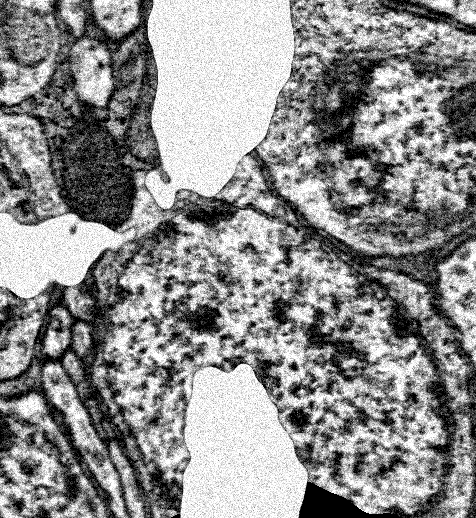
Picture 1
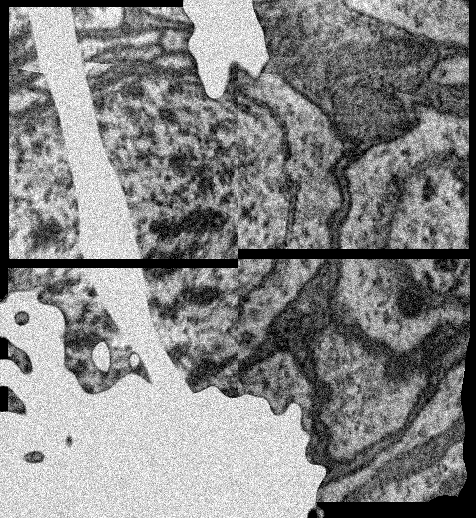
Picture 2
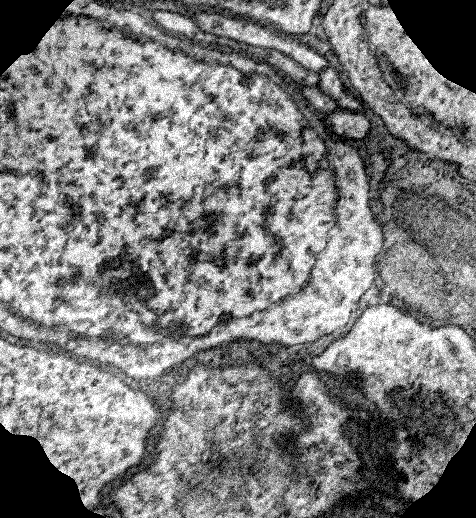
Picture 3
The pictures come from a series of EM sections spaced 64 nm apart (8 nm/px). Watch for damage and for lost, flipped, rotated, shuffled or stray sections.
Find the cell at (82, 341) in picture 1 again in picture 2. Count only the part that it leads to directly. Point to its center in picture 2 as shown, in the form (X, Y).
(182, 62)

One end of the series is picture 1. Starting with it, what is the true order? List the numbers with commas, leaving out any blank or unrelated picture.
1, 3, 2

